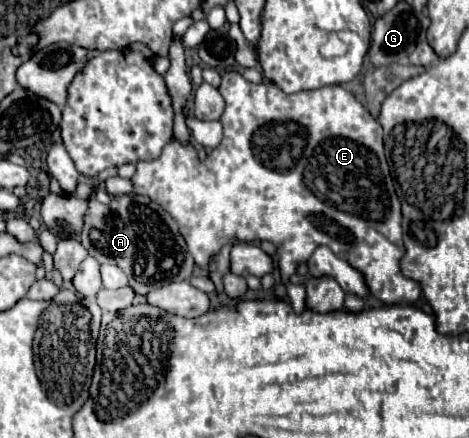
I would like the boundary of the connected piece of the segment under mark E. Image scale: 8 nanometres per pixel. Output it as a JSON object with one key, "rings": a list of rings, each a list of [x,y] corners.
{"rings":[[[227,71],[221,75],[221,85],[219,91],[225,99],[225,113],[223,113],[223,141],[219,143],[219,147],[215,147],[205,161],[201,161],[197,157],[197,151],[193,147],[193,143],[181,143],[179,139],[171,139],[171,143],[167,143],[167,147],[163,149],[159,159],[151,159],[151,161],[139,161],[137,163],[137,171],[131,177],[133,183],[133,191],[137,195],[145,195],[151,201],[159,203],[177,223],[179,233],[183,235],[187,249],[191,251],[195,265],[201,269],[209,269],[213,257],[221,251],[221,247],[225,243],[237,243],[237,241],[245,241],[245,243],[253,243],[253,241],[271,241],[277,245],[279,249],[279,271],[283,277],[283,283],[287,283],[289,275],[295,273],[297,265],[301,261],[307,261],[311,257],[311,253],[315,251],[315,247],[319,245],[327,245],[339,259],[347,261],[351,267],[355,267],[367,283],[367,289],[371,291],[371,295],[375,295],[379,301],[383,303],[415,303],[421,297],[421,285],[413,279],[407,279],[401,273],[401,257],[405,255],[405,247],[403,247],[403,237],[401,237],[401,203],[399,197],[395,193],[393,187],[393,179],[391,179],[391,171],[385,159],[385,151],[383,151],[383,131],[381,131],[381,141],[379,141],[379,123],[377,119],[371,117],[371,113],[355,99],[355,95],[347,89],[343,89],[341,85],[331,85],[331,87],[321,87],[315,91],[299,91],[299,93],[283,93],[279,87],[275,87],[275,83],[249,83],[243,79],[241,73],[237,71]]]}

